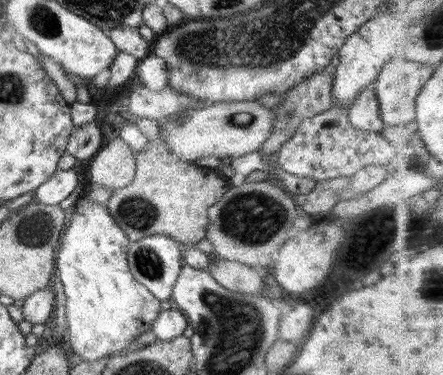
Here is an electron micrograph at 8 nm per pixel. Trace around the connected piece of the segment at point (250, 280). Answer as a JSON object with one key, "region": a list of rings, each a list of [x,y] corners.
{"region":[[[217,258],[209,263],[212,278],[224,288],[242,294],[258,294],[264,288],[264,272],[235,260]]]}

